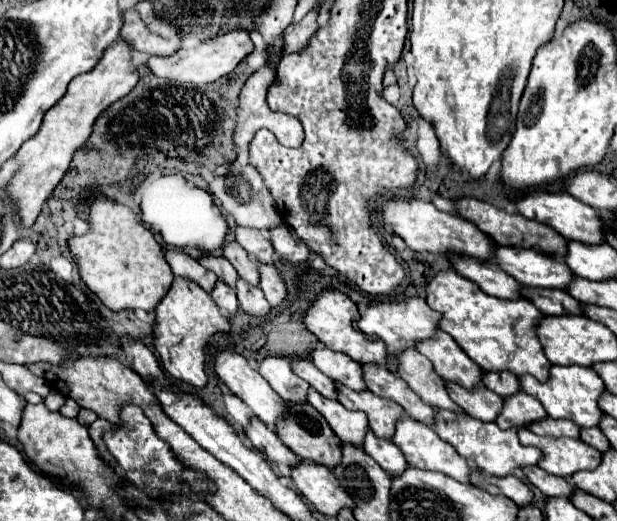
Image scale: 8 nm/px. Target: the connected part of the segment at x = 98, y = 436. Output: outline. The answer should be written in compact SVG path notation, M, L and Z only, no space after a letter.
M98 418L98 420L94 420L90 426L88 426L88 432L90 432L90 438L94 440L94 446L98 448L98 454L102 456L102 460L106 462L106 464L110 464L112 468L116 466L116 460L114 460L114 456L110 456L108 454L108 448L106 448L106 444L104 444L104 432L114 432L114 428L116 428L116 424L110 424L110 422L106 422L104 418Z

